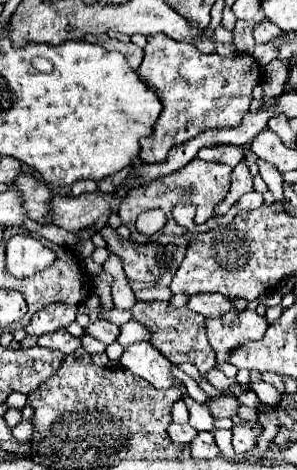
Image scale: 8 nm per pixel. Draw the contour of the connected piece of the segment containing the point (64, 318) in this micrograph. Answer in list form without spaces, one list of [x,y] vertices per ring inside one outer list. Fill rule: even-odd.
[[[53,303],[45,309],[41,309],[37,315],[33,315],[33,319],[29,321],[29,325],[25,327],[25,331],[29,335],[45,335],[51,331],[57,331],[61,327],[67,327],[75,321],[77,315],[77,307],[75,305],[67,305],[67,303]]]

